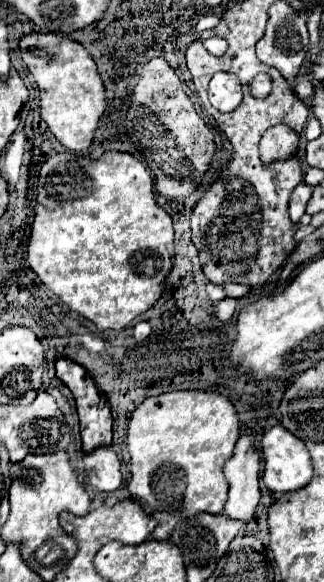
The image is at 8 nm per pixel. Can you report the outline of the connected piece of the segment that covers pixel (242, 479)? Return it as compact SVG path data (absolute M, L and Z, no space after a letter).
M242 428L234 456L224 466L230 484L224 514L242 522L252 520L254 508L260 500L260 456L254 436L256 434L250 428Z

